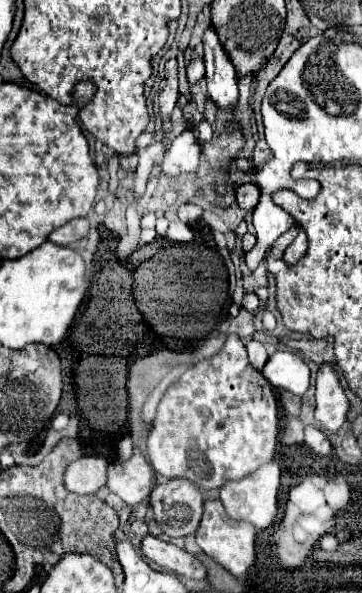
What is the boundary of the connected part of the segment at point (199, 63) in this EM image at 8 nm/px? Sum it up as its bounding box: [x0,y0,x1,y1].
[187,57,205,83]

